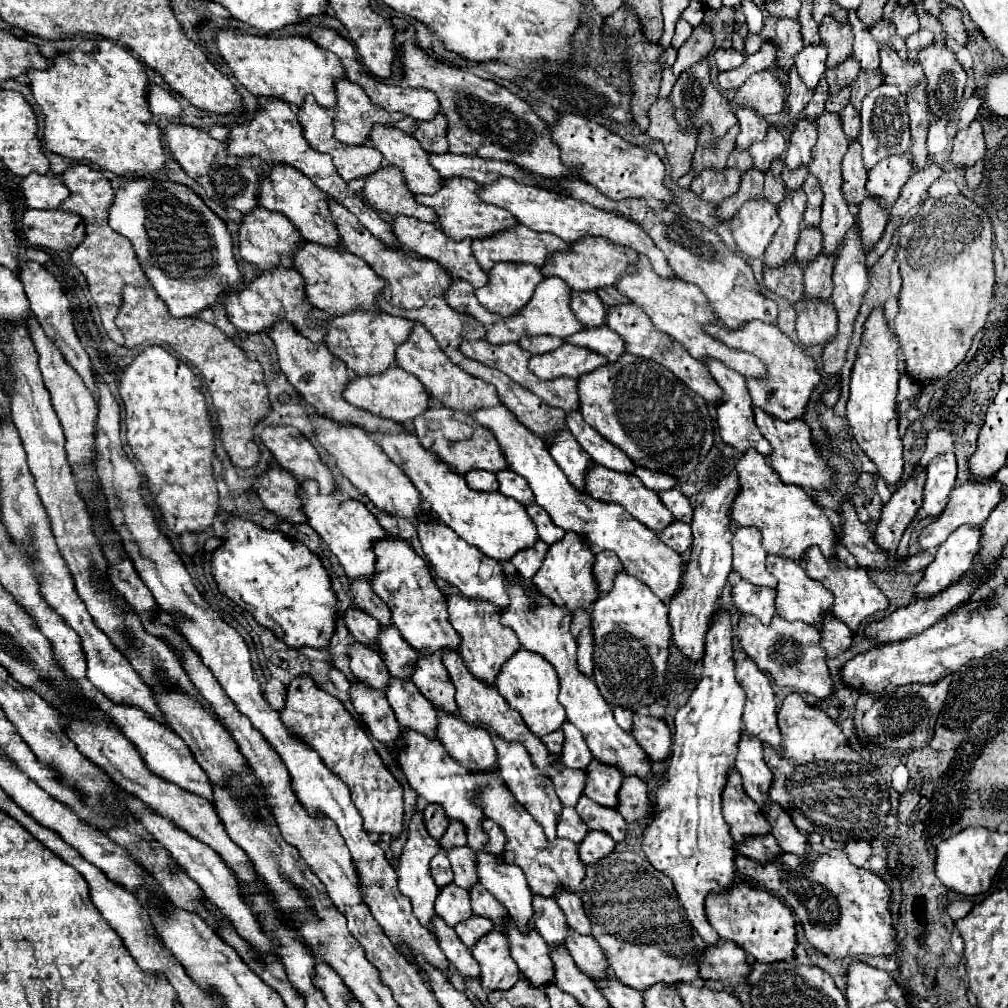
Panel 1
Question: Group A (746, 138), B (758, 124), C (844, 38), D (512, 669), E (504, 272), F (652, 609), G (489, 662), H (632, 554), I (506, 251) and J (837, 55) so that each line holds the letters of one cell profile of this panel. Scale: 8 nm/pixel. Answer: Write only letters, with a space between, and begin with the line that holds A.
A B
C J
D
E
F
G
H
I

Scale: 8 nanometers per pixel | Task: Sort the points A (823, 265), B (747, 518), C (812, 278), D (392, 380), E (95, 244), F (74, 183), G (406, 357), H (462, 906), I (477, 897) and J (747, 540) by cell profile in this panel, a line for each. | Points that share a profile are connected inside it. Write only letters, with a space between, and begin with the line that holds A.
A C
B
D
E F
G
H
I
J

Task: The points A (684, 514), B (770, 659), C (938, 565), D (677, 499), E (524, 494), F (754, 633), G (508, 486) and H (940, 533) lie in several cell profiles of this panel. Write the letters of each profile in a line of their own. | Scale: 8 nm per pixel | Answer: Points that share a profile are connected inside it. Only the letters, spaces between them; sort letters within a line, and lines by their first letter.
A D
B F
C
E G
H

